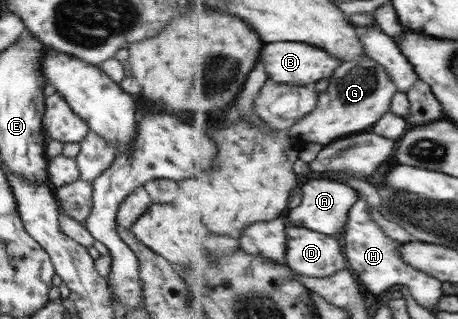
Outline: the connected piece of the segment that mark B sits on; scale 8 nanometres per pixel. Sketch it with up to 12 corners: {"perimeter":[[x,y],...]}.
{"perimeter":[[303,42],[265,43],[268,79],[312,86],[343,63]]}

